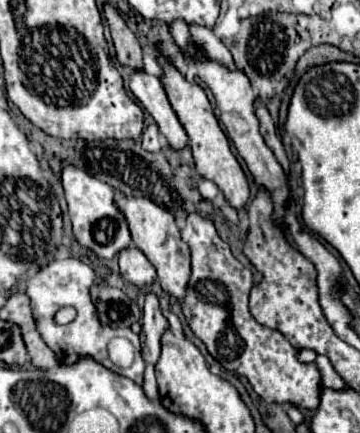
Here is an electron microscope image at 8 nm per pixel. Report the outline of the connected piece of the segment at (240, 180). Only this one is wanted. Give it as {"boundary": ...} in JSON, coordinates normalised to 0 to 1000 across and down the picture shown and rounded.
{"boundary":[[[444,129],[439,143],[450,152],[450,194],[467,217],[467,231],[528,319],[528,342],[533,342],[533,360],[539,360],[550,402],[572,416],[589,416],[622,443],[628,462],[650,480],[678,480],[689,467],[689,453],[694,453],[694,430],[689,430],[689,416],[683,416],[661,370],[650,365],[650,356],[639,346],[639,328],[633,328],[628,309],[611,300],[611,286],[594,268],[594,249],[583,245],[572,212],[544,189],[522,189],[461,129]]]}

